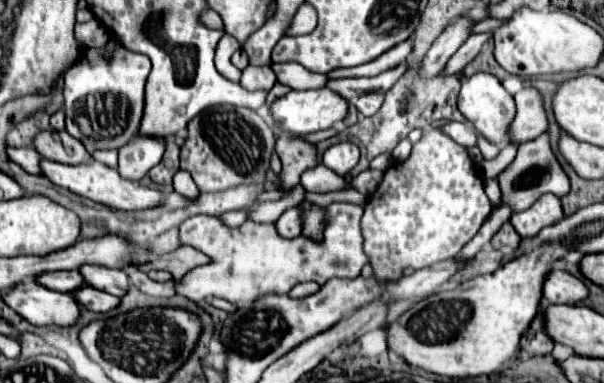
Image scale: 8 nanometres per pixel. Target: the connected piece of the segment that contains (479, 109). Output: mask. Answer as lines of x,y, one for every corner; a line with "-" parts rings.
480,71
464,79
460,87
460,95
458,95
458,109
470,123
474,123
476,131
482,133
488,141
496,145
506,143
506,127
514,119
516,107
514,107
514,97
502,87
498,77
494,77
492,73

